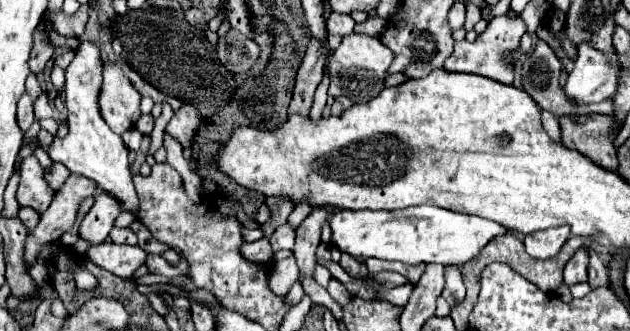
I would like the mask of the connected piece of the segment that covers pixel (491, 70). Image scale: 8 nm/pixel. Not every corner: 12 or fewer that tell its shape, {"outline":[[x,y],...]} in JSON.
{"outline":[[493,17],[475,43],[455,43],[447,71],[513,83],[501,59],[519,47],[525,23]]}

